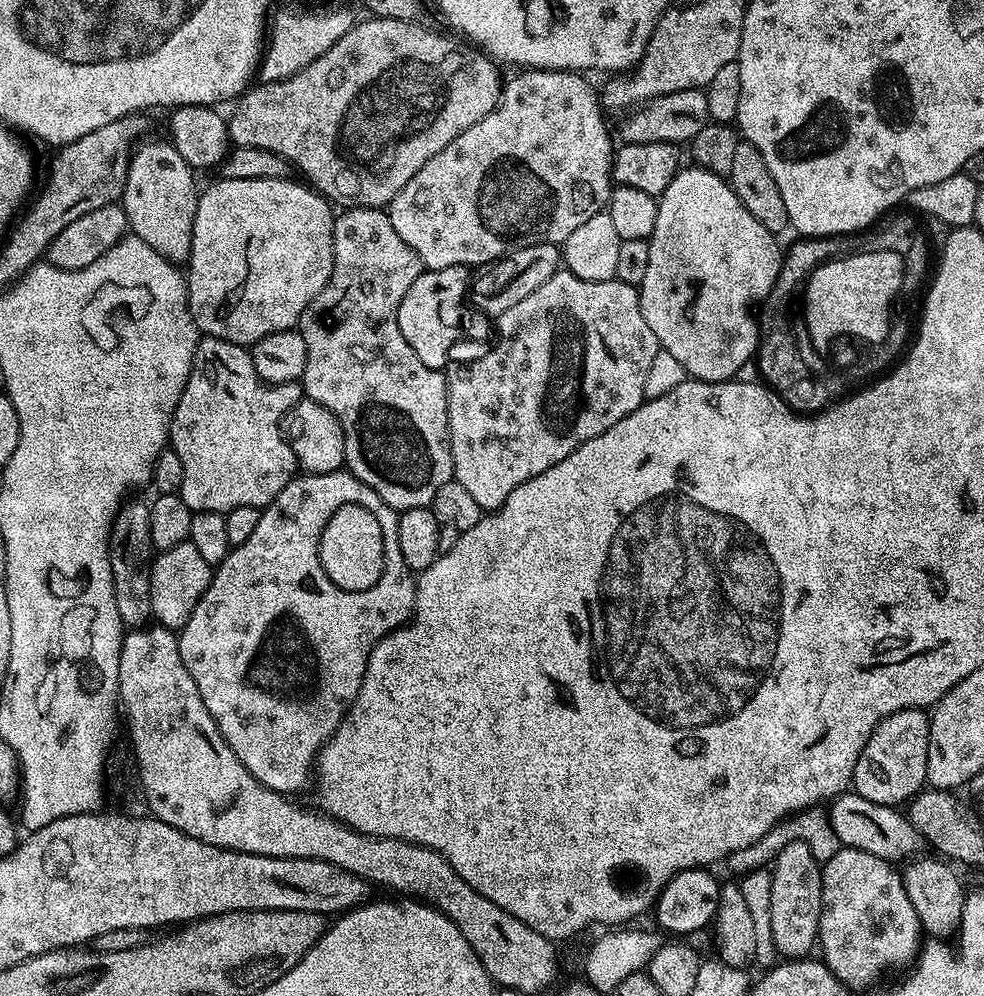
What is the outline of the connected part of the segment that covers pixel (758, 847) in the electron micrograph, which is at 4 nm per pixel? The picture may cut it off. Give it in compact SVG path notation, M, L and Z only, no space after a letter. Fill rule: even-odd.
M821 807L804 809L801 812L793 813L790 817L785 817L776 823L762 836L754 846L746 846L746 850L738 850L733 856L728 857L726 864L736 872L751 872L739 881L739 886L744 899L748 905L750 915L755 927L756 950L753 963L760 967L760 970L767 970L775 967L778 960L778 953L774 946L774 936L771 929L770 919L770 898L773 894L772 875L765 869L755 870L763 864L771 865L775 861L778 853L794 841L806 842L810 846L811 853L821 864L828 861L842 847L840 839L834 834L833 827L830 826L827 811Z

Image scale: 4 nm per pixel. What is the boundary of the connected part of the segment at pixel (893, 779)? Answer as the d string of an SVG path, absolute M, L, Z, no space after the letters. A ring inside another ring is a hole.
M923 708L890 714L870 734L852 771L851 787L862 798L879 804L904 806L927 785L926 750L930 746L930 716Z

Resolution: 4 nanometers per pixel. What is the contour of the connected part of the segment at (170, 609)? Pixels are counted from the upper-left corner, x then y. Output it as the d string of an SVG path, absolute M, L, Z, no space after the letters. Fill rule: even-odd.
M183 543L173 548L165 548L153 559L150 574L150 606L155 623L161 628L179 630L190 622L190 614L194 614L194 606L206 594L212 581L213 565L198 554L193 544Z

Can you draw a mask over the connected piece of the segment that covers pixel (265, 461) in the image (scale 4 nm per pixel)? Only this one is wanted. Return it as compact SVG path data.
M205 335L196 348L190 378L170 425L170 448L182 458L182 486L179 496L192 513L222 512L238 506L268 507L297 475L298 465L284 439L282 421L287 412L302 399L302 388L294 384L266 384L256 377L251 351L243 344L226 342Z

